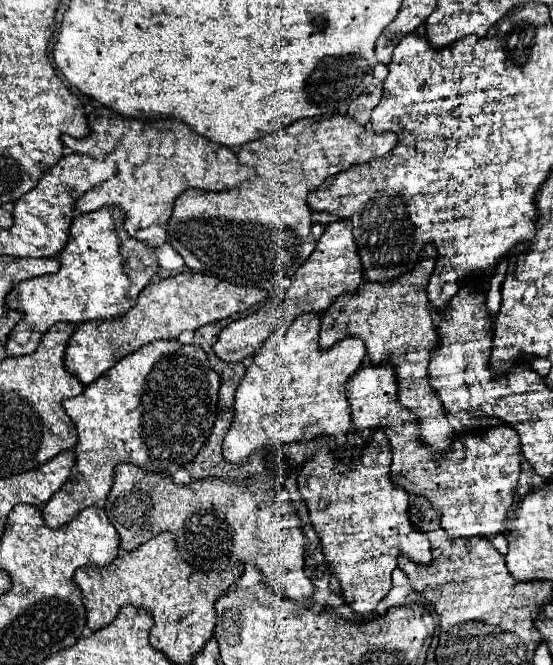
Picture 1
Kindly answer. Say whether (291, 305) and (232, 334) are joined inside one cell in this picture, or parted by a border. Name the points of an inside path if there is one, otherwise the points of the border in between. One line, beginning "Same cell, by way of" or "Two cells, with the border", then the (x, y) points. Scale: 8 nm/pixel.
Same cell, by way of (262, 317)

